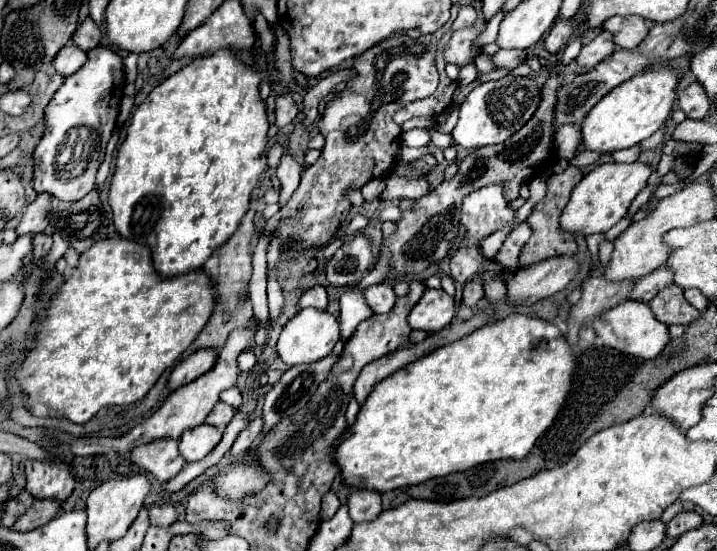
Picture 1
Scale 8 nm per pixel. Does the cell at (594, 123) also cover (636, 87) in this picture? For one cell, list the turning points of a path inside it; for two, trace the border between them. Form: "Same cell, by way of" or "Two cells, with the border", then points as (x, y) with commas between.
Same cell, by way of (617, 107)

